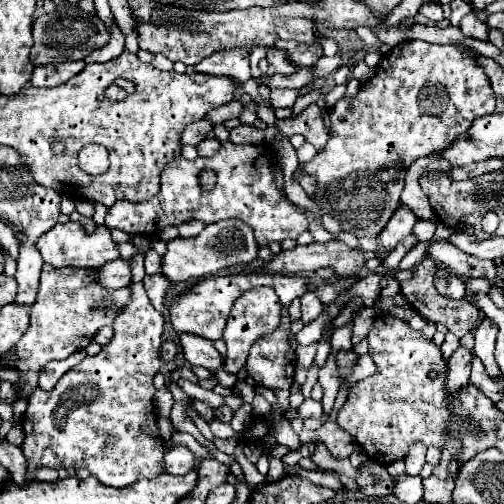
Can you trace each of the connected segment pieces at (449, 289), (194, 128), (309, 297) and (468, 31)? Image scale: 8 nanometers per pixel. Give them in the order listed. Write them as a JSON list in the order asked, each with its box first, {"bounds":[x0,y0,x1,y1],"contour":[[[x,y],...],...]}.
[{"bounds":[436,268,466,300],"contour":[[[440,268],[440,270],[436,272],[436,290],[438,290],[442,296],[446,296],[446,298],[458,300],[458,298],[464,298],[466,286],[464,286],[464,282],[462,282],[458,276],[454,276],[454,274],[450,274],[448,270]]]},{"bounds":[182,120,214,146],"contour":[[[198,120],[194,124],[190,124],[184,132],[182,132],[182,144],[192,144],[196,146],[200,140],[204,140],[210,132],[212,132],[214,124],[210,120]]]},{"bounds":[300,290,322,324],"contour":[[[308,290],[308,292],[300,298],[300,302],[302,302],[302,316],[300,316],[300,320],[302,320],[304,324],[308,324],[308,322],[312,322],[314,318],[318,318],[318,314],[322,312],[322,302],[316,298],[316,294],[314,294],[312,290]]]},{"bounds":[460,14,488,42],"contour":[[[468,14],[468,16],[462,18],[460,30],[462,30],[464,36],[478,38],[478,40],[482,40],[482,42],[488,42],[488,26],[486,26],[482,20],[478,20],[474,14]]]}]

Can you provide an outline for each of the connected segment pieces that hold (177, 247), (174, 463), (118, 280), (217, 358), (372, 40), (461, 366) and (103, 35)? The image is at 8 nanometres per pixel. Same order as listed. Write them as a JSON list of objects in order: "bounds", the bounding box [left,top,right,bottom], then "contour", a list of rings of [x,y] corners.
[{"bounds":[162,220,258,282],"contour":[[[222,220],[208,224],[194,238],[176,238],[168,242],[168,250],[162,258],[162,274],[172,282],[188,282],[206,278],[210,274],[222,272],[234,264],[250,264],[258,258],[258,244],[254,240],[252,228],[242,220]]]},{"bounds":[164,444,196,476],"contour":[[[172,444],[164,454],[164,474],[184,476],[196,468],[194,454],[184,444]]]},{"bounds":[98,258,132,288],"contour":[[[118,258],[118,260],[104,264],[98,272],[100,272],[100,282],[106,288],[122,288],[122,286],[132,284],[130,262],[124,260],[124,258]]]},{"bounds":[180,334,224,370],"contour":[[[182,334],[180,344],[182,344],[182,350],[184,350],[184,358],[190,362],[190,366],[204,366],[208,370],[218,370],[218,368],[224,366],[222,354],[206,338]]]},{"bounds":[355,26,379,46],"contour":[[[359,26],[355,28],[355,32],[363,41],[365,46],[373,46],[379,44],[378,38],[368,27]]]},{"bounds":[446,346,472,392],"contour":[[[458,346],[454,350],[454,354],[448,360],[448,380],[446,380],[446,388],[452,392],[458,392],[460,388],[464,388],[468,384],[470,378],[470,368],[472,368],[472,350],[466,346]]]},{"bounds":[30,4,110,66],"contour":[[[60,4],[52,14],[42,14],[34,22],[34,46],[30,52],[32,66],[60,64],[72,60],[84,60],[96,46],[104,46],[110,40],[110,26],[106,26],[96,14],[84,12],[72,4]]]}]

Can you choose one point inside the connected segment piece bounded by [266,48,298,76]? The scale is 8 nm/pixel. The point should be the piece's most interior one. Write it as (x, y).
(277, 60)

